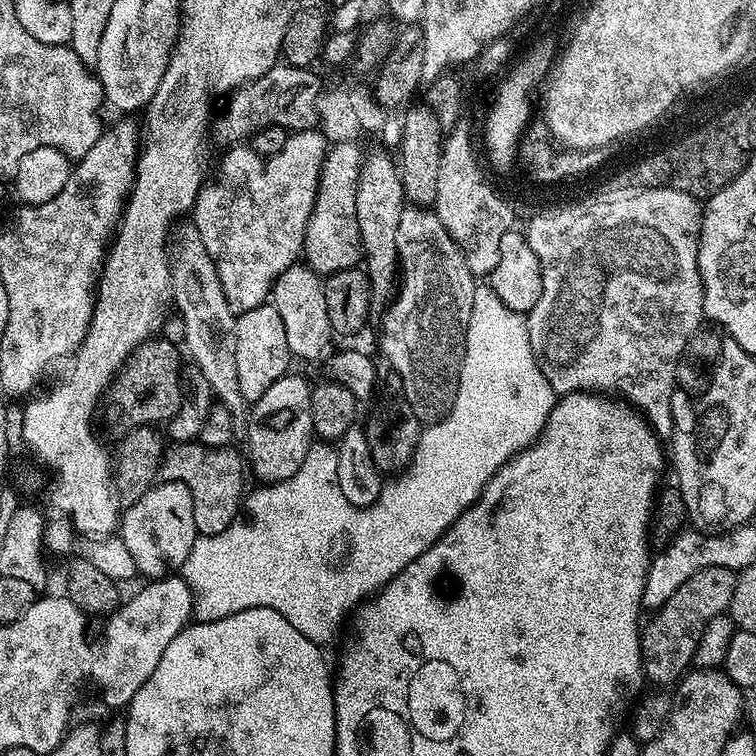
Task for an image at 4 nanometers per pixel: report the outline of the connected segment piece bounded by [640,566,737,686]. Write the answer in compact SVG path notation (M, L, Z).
M710 566L698 570L698 574L690 574L690 578L686 578L686 582L682 582L682 586L678 586L678 590L674 590L674 594L670 594L670 598L666 598L666 602L661 608L655 609L649 615L652 616L649 620L647 617L640 633L640 664L644 667L645 677L651 683L653 680L656 686L664 686L660 684L675 685L693 667L698 640L702 637L703 630L707 628L707 623L715 615L722 615L728 611L734 594L736 577L737 573L733 569L722 566Z

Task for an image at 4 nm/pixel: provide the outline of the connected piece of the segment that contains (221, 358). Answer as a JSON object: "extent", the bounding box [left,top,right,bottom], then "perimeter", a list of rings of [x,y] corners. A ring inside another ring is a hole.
{"extent":[168,222,245,414],"perimeter":[[[180,222],[173,227],[170,233],[170,259],[168,262],[172,271],[172,299],[171,303],[180,311],[179,323],[183,325],[182,344],[188,347],[196,368],[200,371],[199,379],[207,384],[209,393],[216,396],[221,405],[229,413],[235,414],[240,407],[245,407],[242,390],[238,390],[238,370],[234,370],[234,326],[237,313],[226,302],[226,294],[222,294],[222,282],[218,282],[218,270],[214,266],[214,258],[202,246],[202,234],[198,234],[195,223]]]}

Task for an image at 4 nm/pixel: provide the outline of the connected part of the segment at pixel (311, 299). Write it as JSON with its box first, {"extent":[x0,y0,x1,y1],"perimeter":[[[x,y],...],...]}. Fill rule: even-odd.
{"extent":[270,262,334,361],"perimeter":[[[304,262],[290,265],[272,283],[270,303],[278,310],[284,341],[297,361],[318,359],[334,340],[323,288],[321,277]]]}

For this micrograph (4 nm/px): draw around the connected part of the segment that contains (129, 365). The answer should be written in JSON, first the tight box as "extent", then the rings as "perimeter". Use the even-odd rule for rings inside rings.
{"extent":[108,336,184,429],"perimeter":[[[164,336],[145,340],[113,377],[108,398],[116,404],[125,429],[152,426],[158,422],[162,424],[179,415],[184,389],[180,384],[180,354],[175,346]]]}

